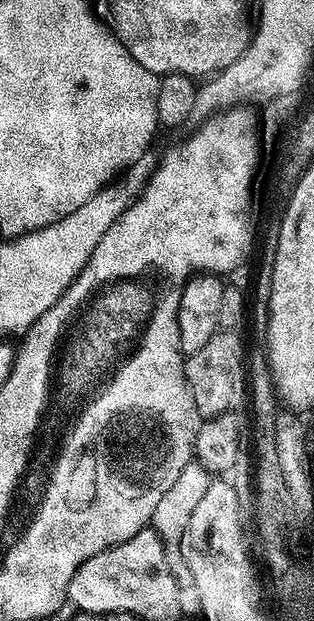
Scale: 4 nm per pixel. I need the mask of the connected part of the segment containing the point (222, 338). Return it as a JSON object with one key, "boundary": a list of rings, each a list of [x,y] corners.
{"boundary":[[[218,329],[214,333],[216,339],[210,337],[198,353],[187,356],[184,360],[184,376],[190,389],[190,397],[194,397],[194,405],[198,405],[198,413],[202,417],[227,415],[235,412],[235,407],[244,407],[246,403],[246,348],[240,340],[241,332],[236,329]]]}

